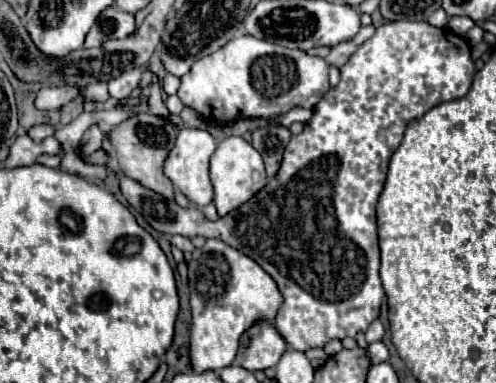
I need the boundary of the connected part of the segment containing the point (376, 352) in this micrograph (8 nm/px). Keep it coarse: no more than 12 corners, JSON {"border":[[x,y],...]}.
{"border":[[383,342],[369,344],[373,364],[389,360],[387,346]]}

